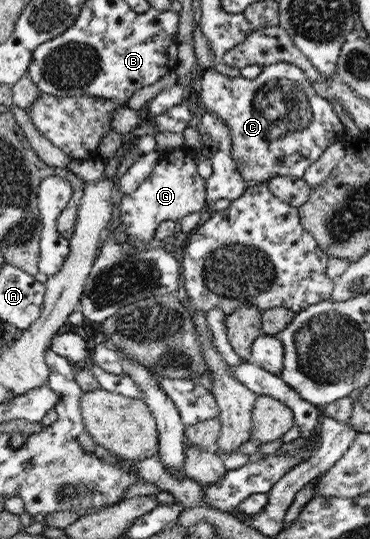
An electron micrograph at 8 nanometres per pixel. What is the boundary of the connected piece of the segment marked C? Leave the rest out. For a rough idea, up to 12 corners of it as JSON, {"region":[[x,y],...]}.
{"region":[[207,69],[247,186],[302,178],[346,130],[305,71]]}

